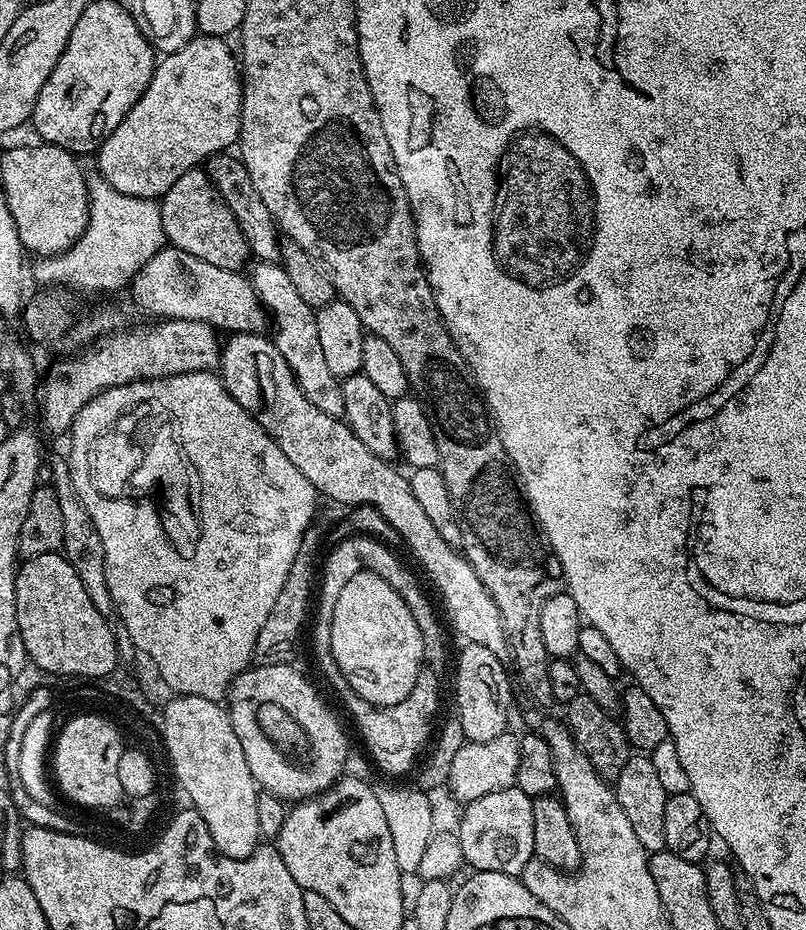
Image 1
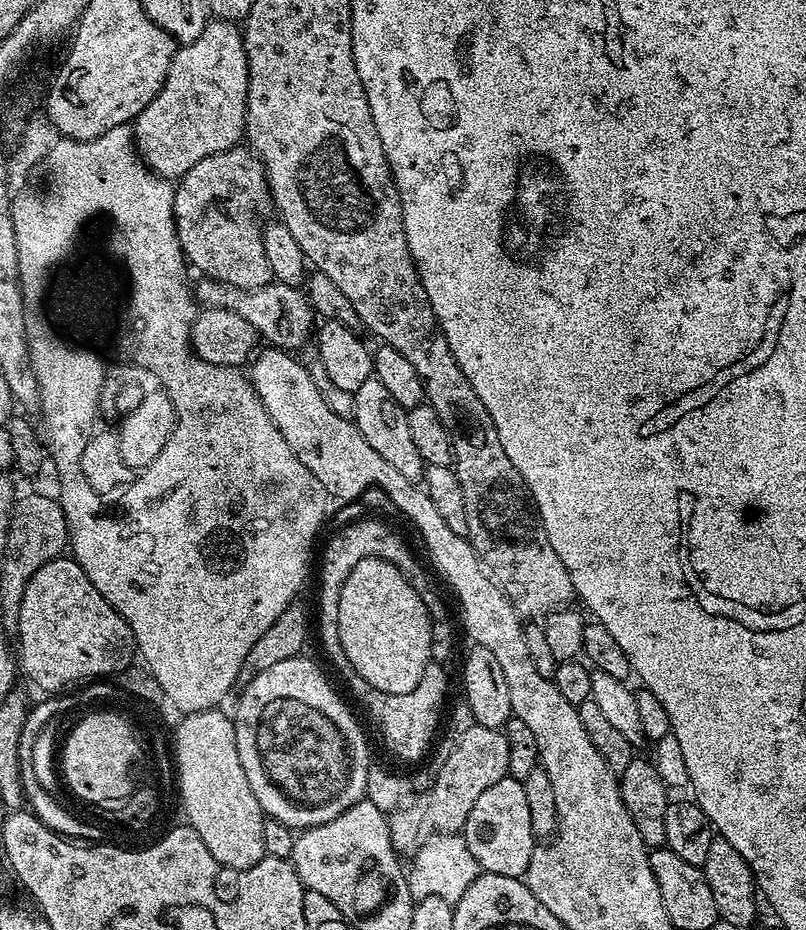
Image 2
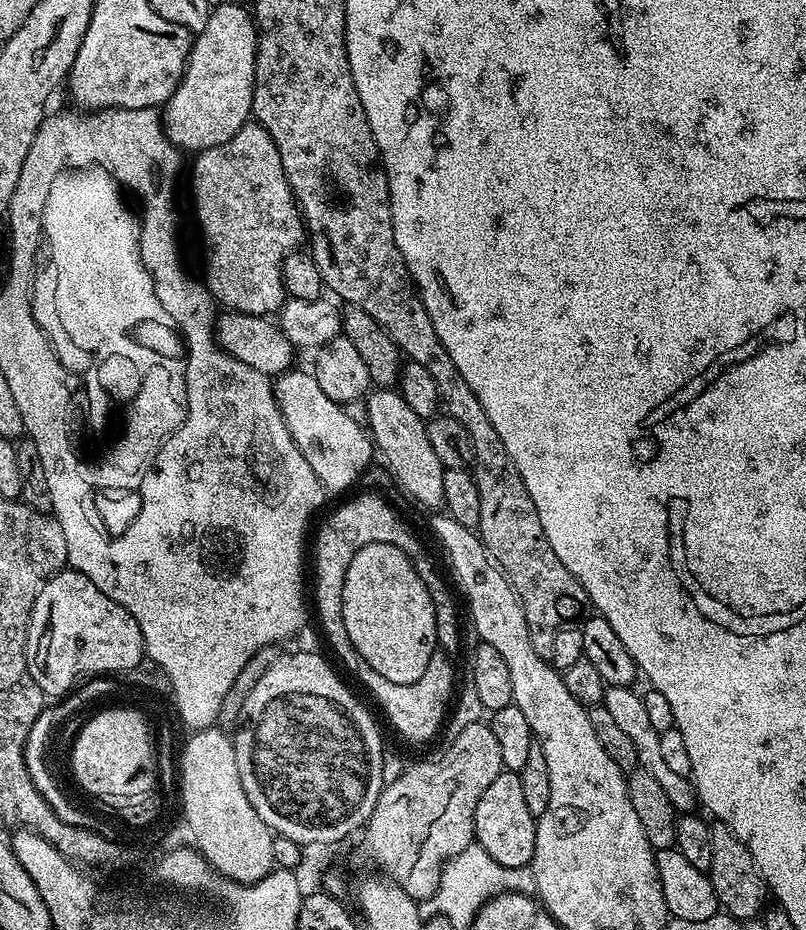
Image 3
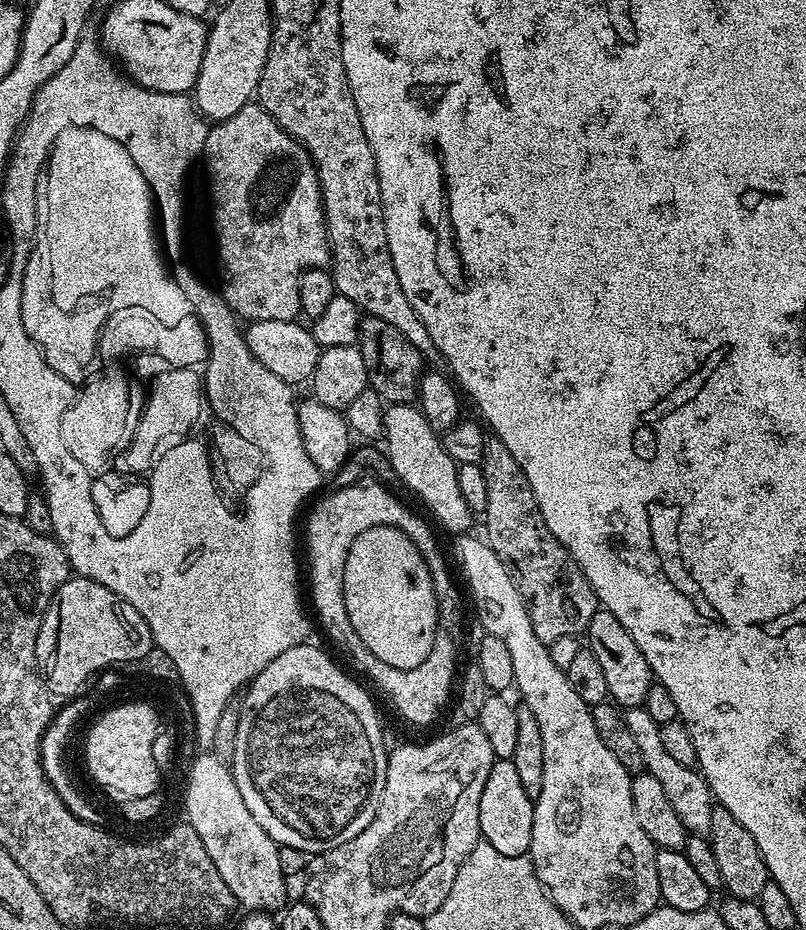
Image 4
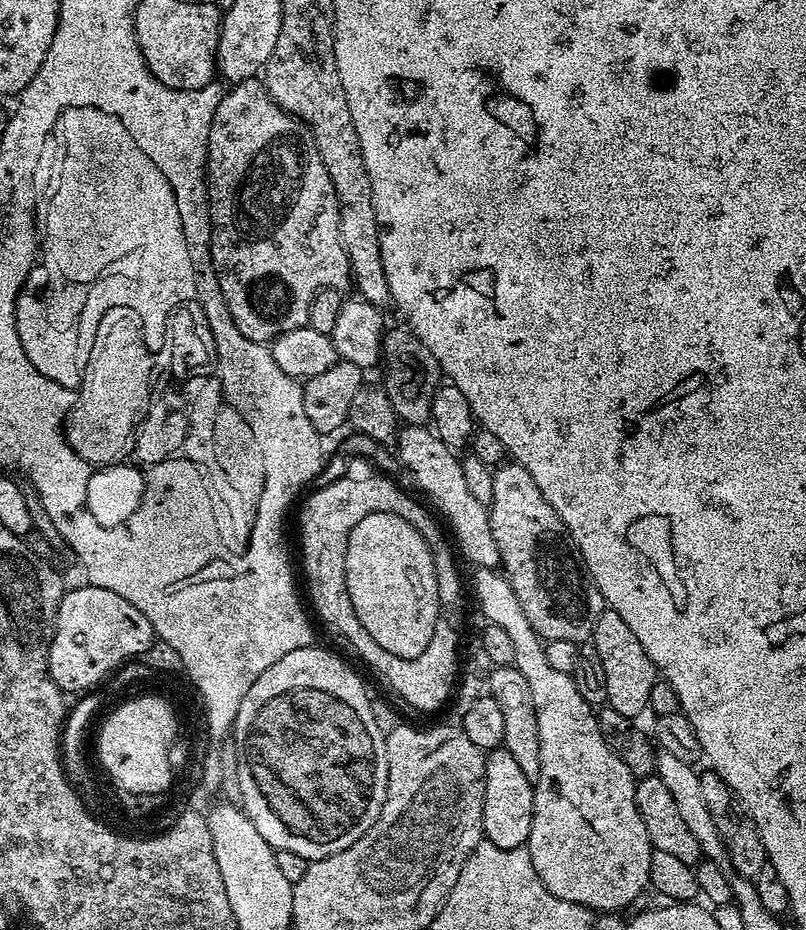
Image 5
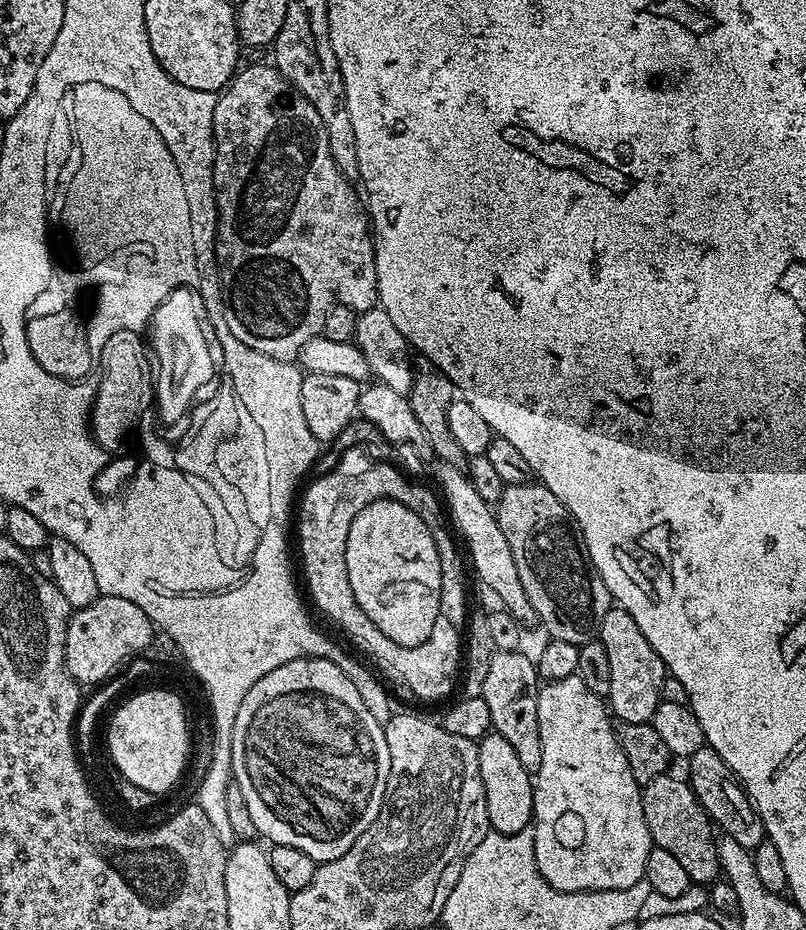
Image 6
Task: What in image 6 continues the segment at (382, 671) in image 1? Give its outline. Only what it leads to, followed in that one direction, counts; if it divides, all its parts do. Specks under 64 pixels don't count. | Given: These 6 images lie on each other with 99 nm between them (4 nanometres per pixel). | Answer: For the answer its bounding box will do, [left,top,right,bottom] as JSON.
[346,500,442,646]

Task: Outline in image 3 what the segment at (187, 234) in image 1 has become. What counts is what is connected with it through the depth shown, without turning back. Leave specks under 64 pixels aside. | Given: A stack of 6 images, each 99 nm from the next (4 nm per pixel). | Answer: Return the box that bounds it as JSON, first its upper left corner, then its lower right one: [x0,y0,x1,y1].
[192,122,306,317]

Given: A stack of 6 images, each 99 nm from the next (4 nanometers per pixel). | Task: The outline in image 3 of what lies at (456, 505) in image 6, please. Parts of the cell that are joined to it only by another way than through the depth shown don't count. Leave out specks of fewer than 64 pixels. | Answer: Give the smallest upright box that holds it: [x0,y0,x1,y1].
[366,388,445,510]

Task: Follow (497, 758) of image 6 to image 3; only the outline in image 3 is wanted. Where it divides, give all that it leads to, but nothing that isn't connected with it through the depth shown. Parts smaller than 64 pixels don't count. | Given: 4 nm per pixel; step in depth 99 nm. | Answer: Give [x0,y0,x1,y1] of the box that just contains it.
[474,771,537,868]

